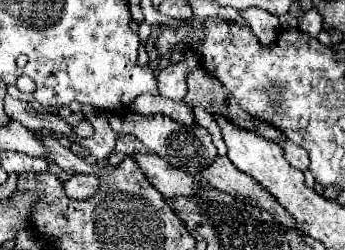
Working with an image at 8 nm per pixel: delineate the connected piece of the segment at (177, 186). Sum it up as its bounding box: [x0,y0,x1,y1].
[131,154,199,198]

